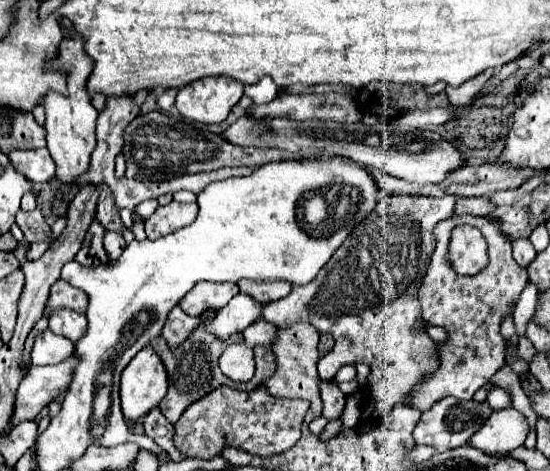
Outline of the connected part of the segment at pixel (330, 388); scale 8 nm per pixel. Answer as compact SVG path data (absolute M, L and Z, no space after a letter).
M321 380L319 384L321 390L321 400L323 400L323 416L327 420L339 418L345 406L345 394L337 388L335 380Z

